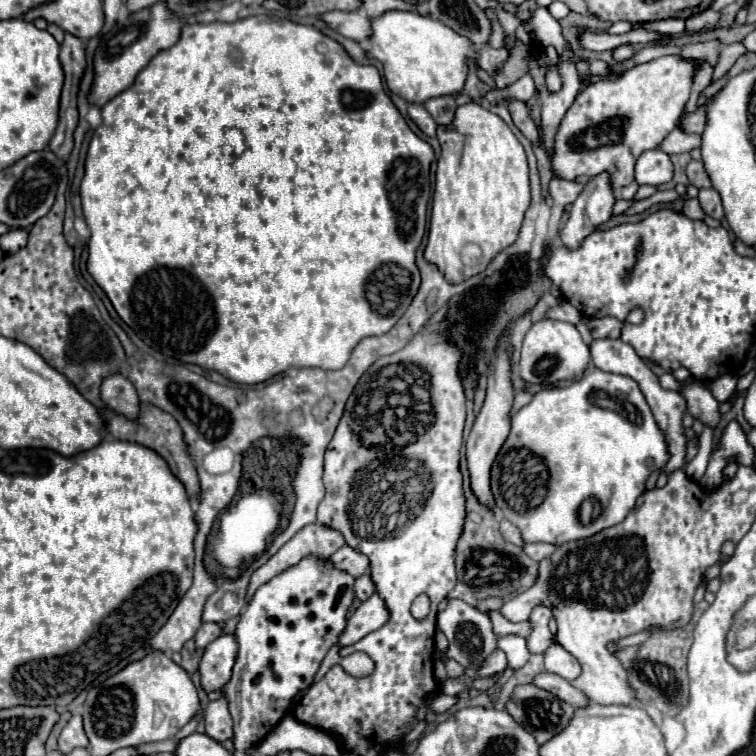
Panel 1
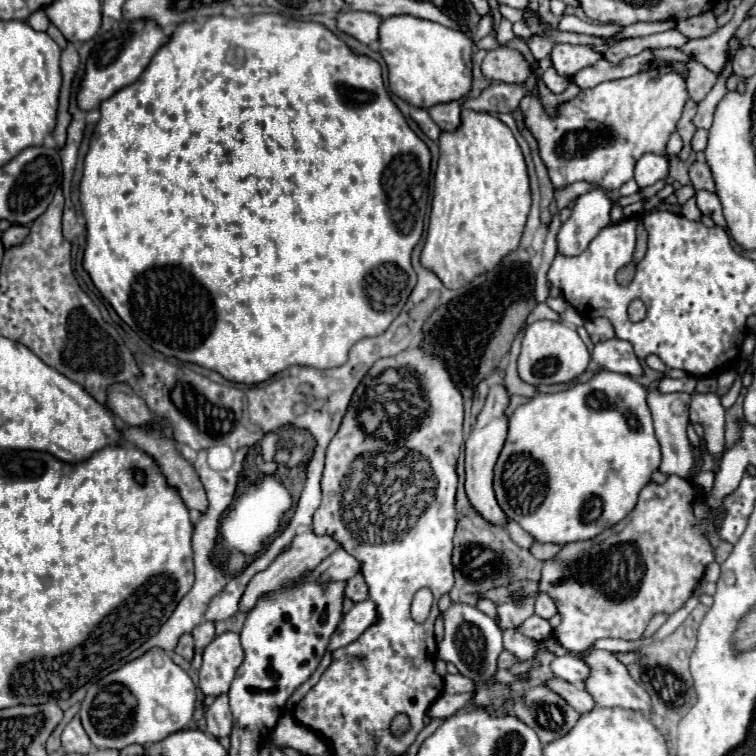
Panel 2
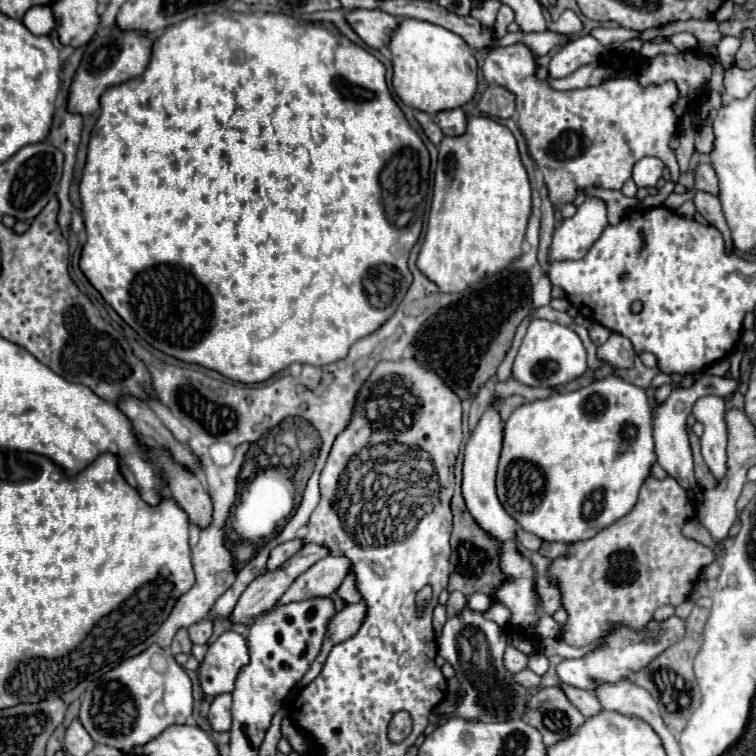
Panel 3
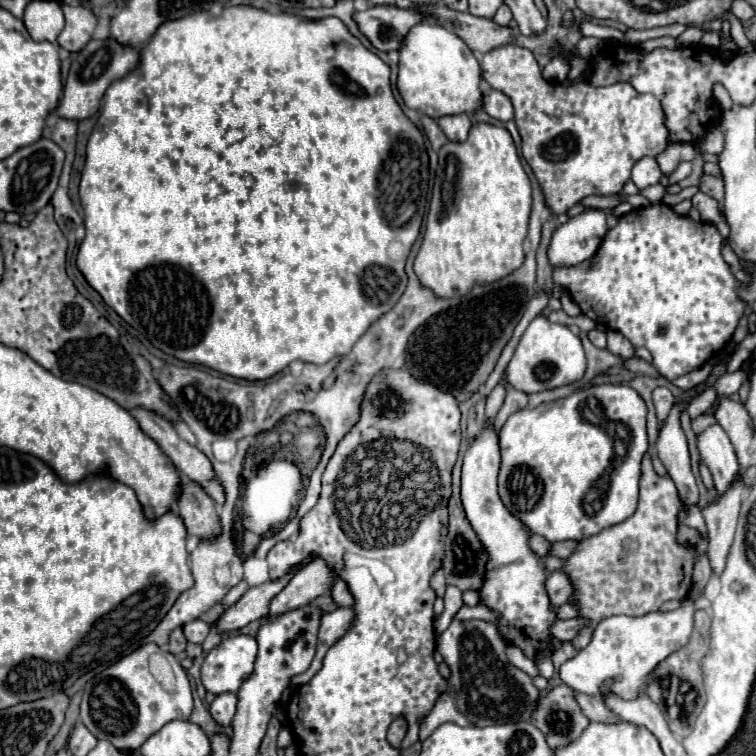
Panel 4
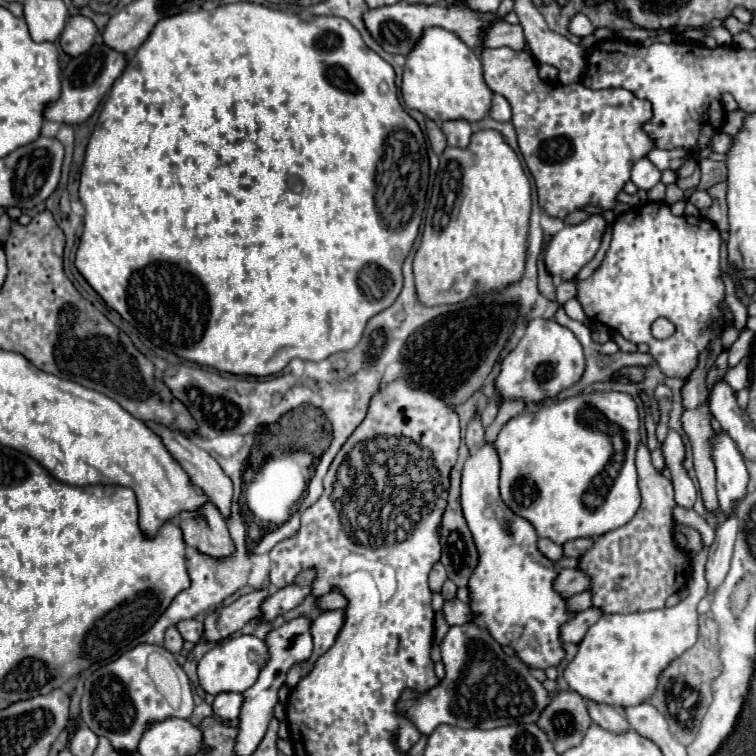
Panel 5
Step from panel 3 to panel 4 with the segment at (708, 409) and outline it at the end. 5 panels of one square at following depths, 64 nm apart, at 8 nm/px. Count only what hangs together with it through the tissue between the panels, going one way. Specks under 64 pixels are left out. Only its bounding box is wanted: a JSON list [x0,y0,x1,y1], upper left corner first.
[698,424,740,494]

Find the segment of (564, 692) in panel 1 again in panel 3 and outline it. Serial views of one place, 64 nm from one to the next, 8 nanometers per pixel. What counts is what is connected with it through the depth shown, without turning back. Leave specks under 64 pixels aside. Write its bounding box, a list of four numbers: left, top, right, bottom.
[562,686,602,718]

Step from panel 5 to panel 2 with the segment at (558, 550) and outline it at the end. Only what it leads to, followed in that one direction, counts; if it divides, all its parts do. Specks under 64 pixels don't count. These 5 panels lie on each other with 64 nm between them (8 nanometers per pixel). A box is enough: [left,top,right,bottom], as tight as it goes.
[506,520,536,548]

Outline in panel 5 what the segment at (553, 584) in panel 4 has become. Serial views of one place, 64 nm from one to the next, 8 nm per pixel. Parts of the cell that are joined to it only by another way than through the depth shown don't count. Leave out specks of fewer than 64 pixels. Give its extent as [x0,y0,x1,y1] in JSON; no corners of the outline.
[556,568,592,598]

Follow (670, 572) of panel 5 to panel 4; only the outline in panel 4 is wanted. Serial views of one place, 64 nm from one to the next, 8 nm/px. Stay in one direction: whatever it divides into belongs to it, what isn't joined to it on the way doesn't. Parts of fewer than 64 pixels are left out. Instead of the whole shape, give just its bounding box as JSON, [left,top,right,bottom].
[566,452,696,650]

